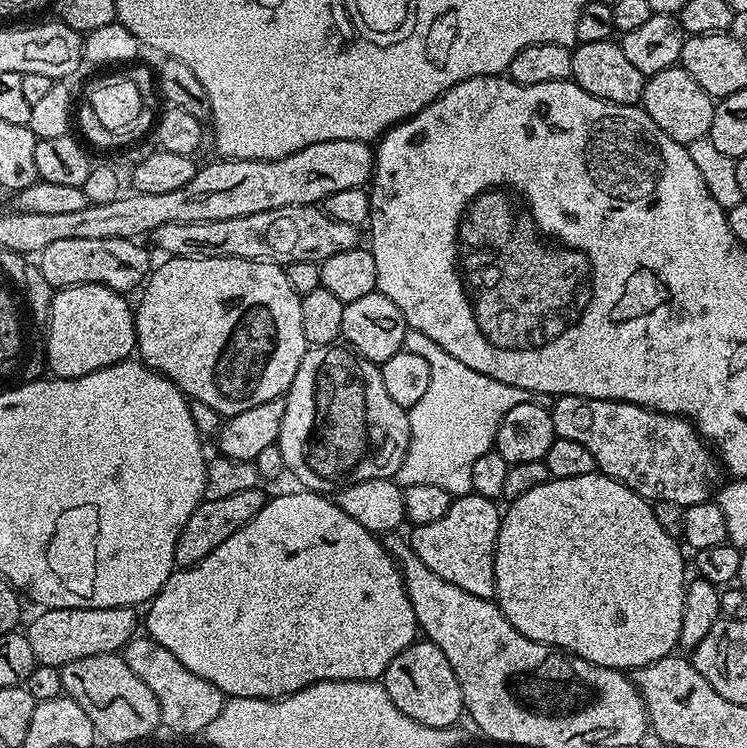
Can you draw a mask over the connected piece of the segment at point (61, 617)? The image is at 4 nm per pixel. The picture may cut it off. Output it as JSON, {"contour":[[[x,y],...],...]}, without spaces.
{"contour":[[[135,607],[131,608],[49,608],[41,611],[41,616],[32,620],[32,625],[26,628],[30,647],[34,650],[37,664],[54,666],[61,669],[70,662],[78,662],[78,658],[94,658],[98,654],[116,654],[123,650],[133,637],[137,635]]]}

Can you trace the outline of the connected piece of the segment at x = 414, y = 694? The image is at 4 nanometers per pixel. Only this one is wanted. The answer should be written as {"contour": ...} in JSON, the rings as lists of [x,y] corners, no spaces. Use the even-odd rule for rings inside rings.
{"contour":[[[427,638],[417,639],[408,648],[402,649],[398,658],[388,664],[382,677],[384,689],[390,694],[390,702],[406,714],[406,718],[414,718],[422,726],[431,728],[453,727],[460,712],[465,711],[464,699],[458,678],[454,670],[450,670],[450,662]]]}

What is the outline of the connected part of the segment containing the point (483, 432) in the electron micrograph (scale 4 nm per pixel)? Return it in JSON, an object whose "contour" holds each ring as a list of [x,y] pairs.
{"contour":[[[409,330],[404,335],[403,351],[418,354],[430,362],[430,387],[426,394],[414,402],[412,408],[407,409],[408,414],[408,449],[404,455],[402,466],[394,477],[397,484],[404,488],[410,486],[438,486],[449,492],[453,498],[467,496],[472,492],[472,479],[470,470],[474,470],[474,462],[482,458],[482,454],[493,451],[498,434],[498,426],[506,414],[506,410],[514,410],[514,406],[527,404],[530,394],[525,388],[510,386],[506,382],[498,382],[486,374],[478,374],[470,366],[462,366],[454,354],[446,354],[438,342],[430,342],[426,334]]]}

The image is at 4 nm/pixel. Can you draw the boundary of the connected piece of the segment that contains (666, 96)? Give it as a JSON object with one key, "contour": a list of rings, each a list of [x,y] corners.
{"contour":[[[679,66],[658,70],[658,74],[647,77],[640,104],[658,130],[662,130],[662,134],[685,146],[707,137],[716,109],[714,97],[706,94],[706,90],[702,90],[702,86],[698,86],[698,82],[694,82],[694,78],[690,78],[690,74],[686,74],[686,70]]]}

